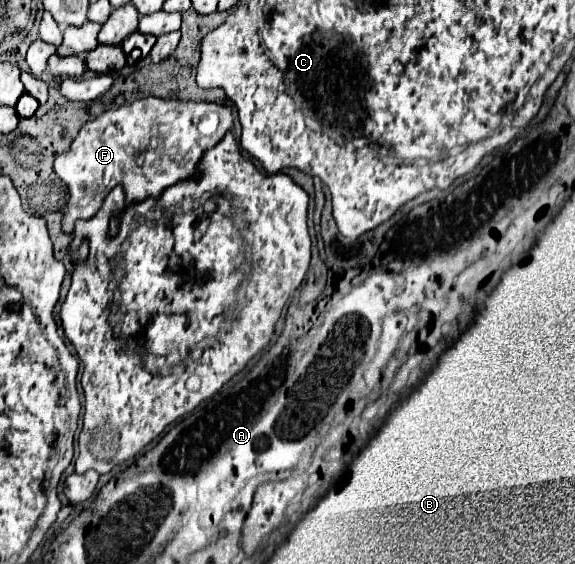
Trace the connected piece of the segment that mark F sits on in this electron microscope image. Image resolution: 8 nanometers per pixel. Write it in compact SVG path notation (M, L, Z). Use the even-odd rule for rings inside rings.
M149 96L99 114L79 130L69 152L55 158L55 172L65 180L71 194L63 230L71 232L79 218L93 218L117 184L125 188L129 202L137 202L145 200L145 196L159 196L183 178L195 178L195 166L201 154L213 148L231 128L229 105L183 102L175 98ZM207 114L217 118L211 136L199 130L199 122Z

